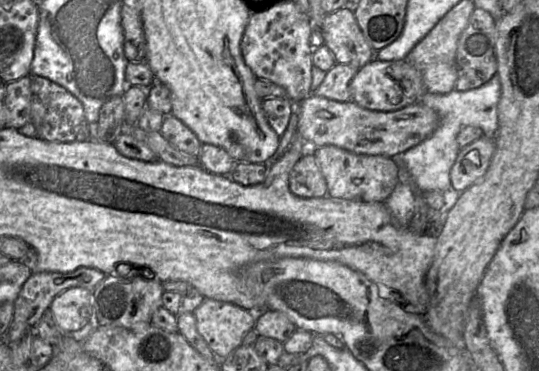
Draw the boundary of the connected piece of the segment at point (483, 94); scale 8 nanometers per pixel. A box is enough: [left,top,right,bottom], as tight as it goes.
[398,74,501,192]

